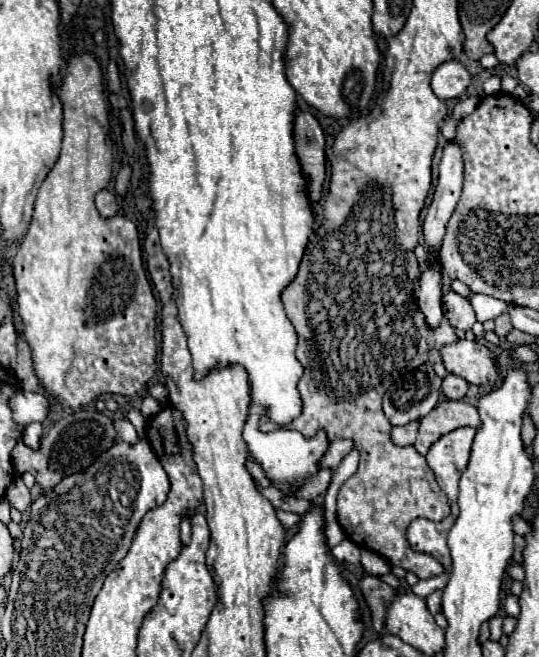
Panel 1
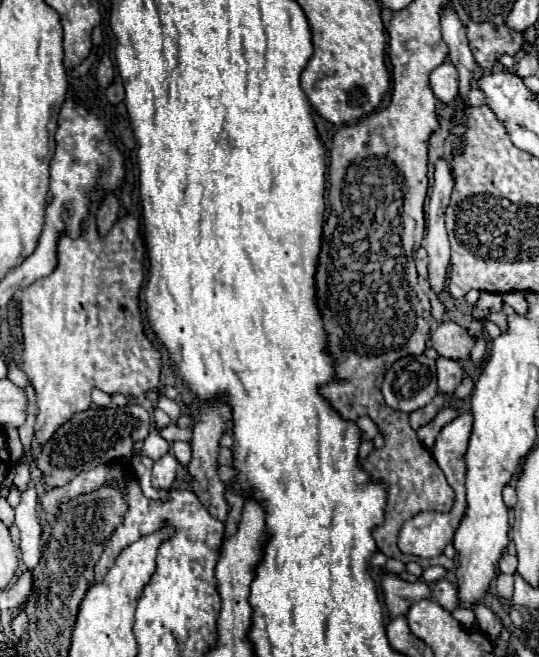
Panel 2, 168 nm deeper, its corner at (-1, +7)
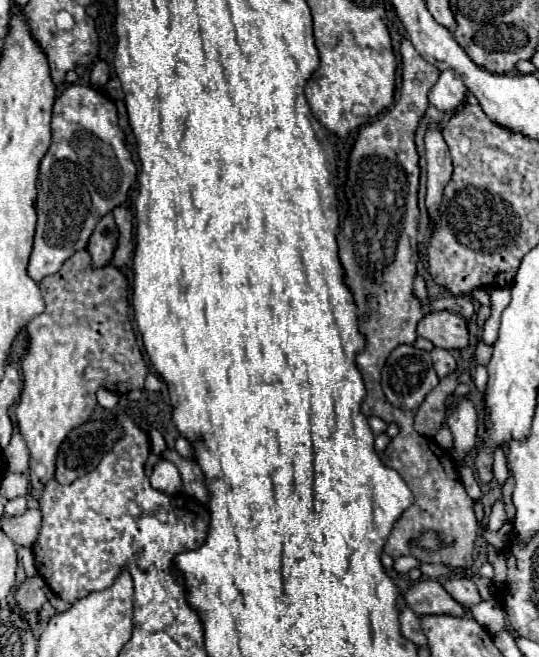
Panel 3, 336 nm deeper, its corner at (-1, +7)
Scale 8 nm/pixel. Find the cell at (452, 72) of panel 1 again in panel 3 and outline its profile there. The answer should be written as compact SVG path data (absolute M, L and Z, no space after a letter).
M444 70L438 82L432 86L428 98L430 98L430 104L434 104L442 112L458 110L458 106L462 106L466 100L466 86L460 74L454 70L448 70L448 72Z

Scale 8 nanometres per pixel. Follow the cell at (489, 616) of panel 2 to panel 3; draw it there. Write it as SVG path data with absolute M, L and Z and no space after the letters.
M448 578L444 580L446 592L464 606L476 606L480 602L480 594L476 584L470 578Z

